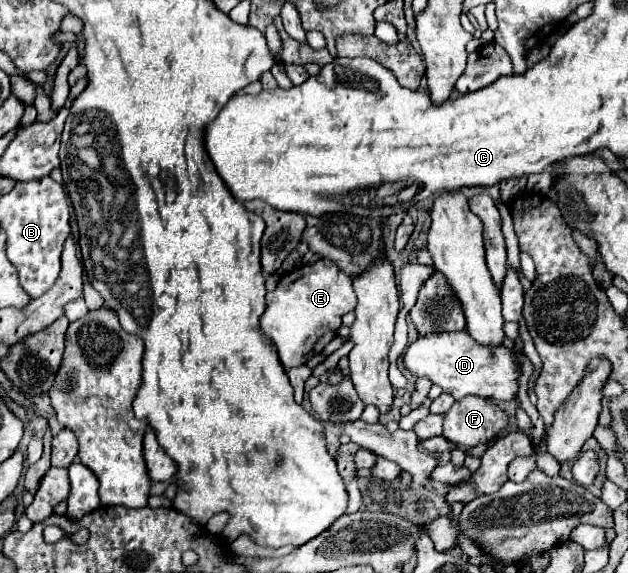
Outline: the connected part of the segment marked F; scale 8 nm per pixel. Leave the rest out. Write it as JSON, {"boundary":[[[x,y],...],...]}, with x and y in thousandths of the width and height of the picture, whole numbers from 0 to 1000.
{"boundary":[[[739,693],[707,724],[704,759],[739,780],[758,780],[787,766],[809,742],[809,721],[774,693]]]}

